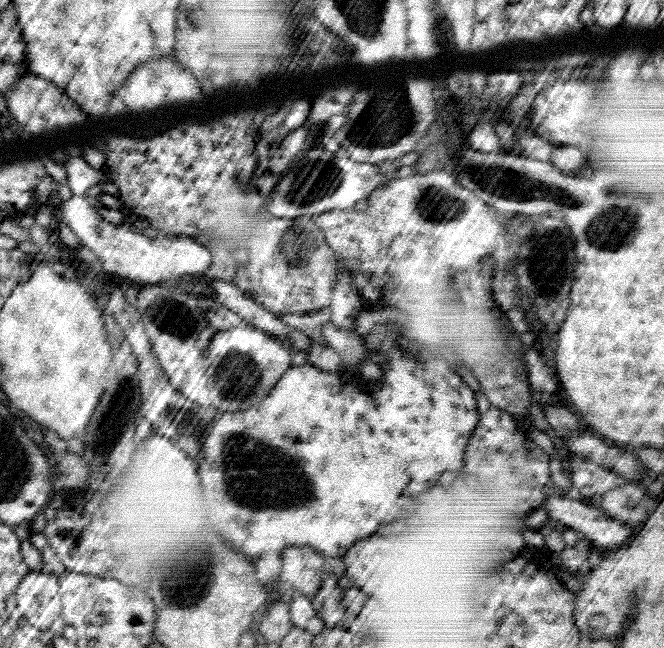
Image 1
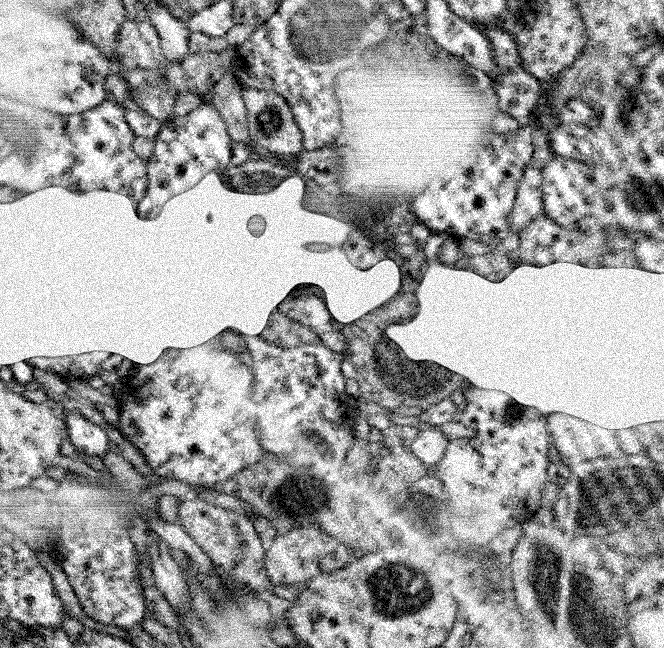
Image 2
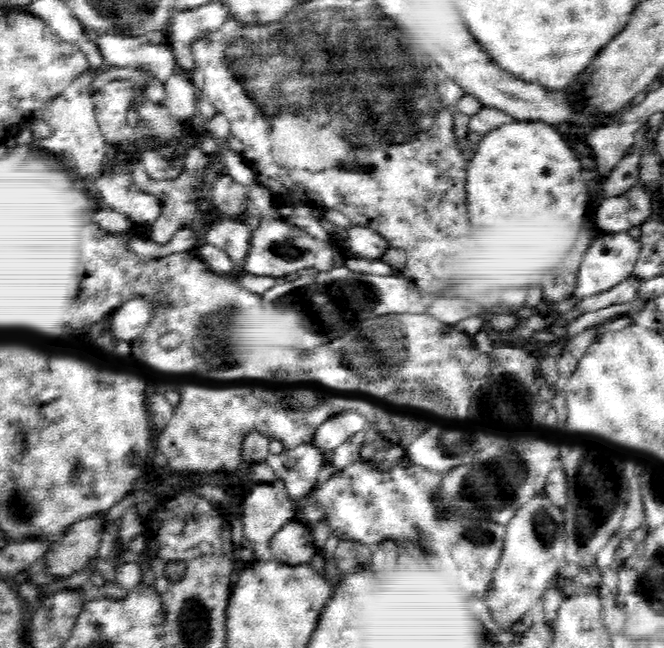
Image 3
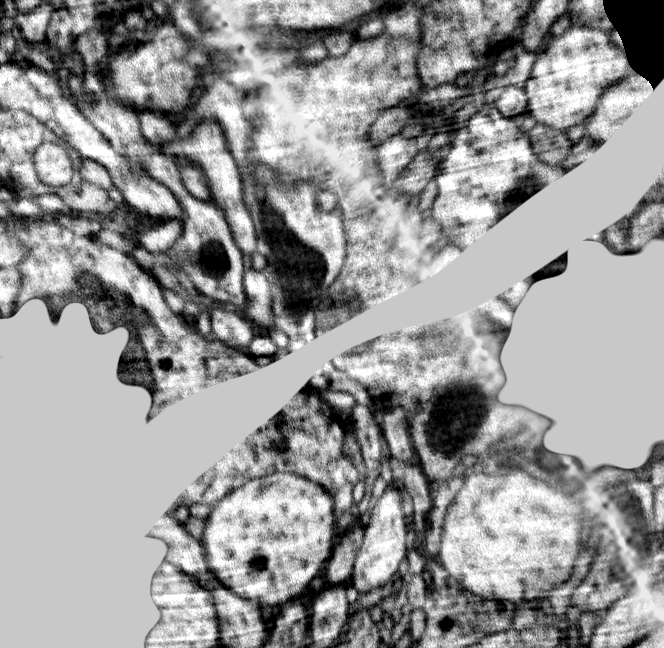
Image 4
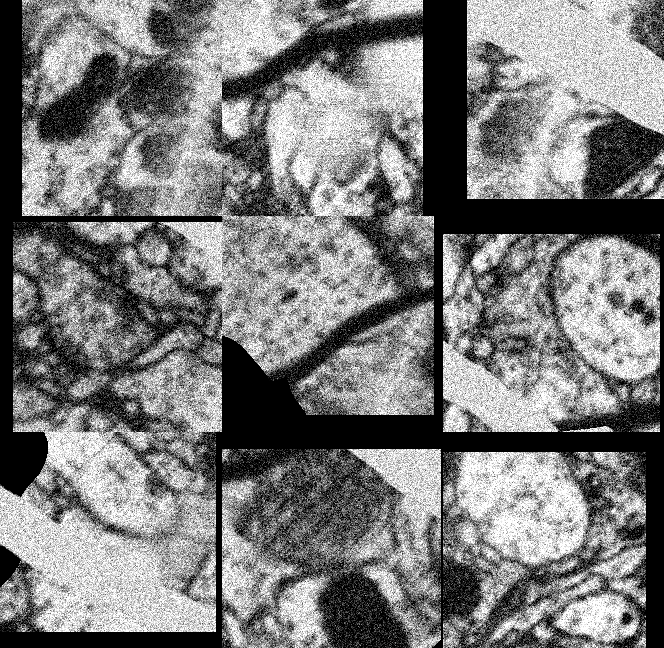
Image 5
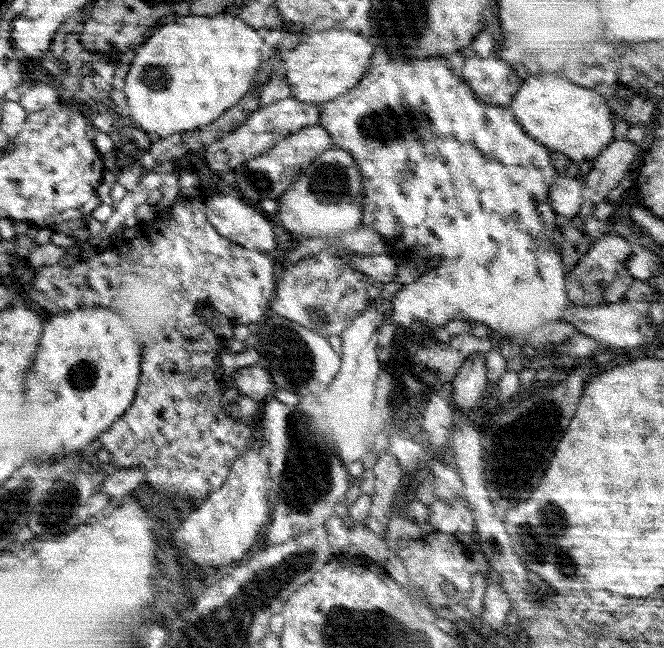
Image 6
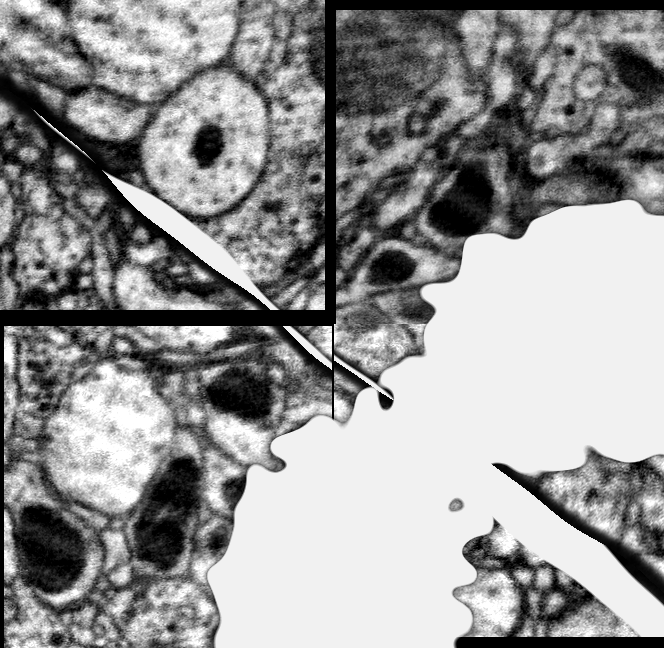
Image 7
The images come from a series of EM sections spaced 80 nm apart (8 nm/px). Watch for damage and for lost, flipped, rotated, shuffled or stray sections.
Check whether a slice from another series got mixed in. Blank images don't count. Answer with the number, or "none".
2

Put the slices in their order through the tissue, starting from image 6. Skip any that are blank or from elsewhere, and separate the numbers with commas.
6, 1, 7, 4, 5, 3

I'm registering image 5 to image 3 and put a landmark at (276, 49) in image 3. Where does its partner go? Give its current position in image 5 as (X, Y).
(288, 564)

